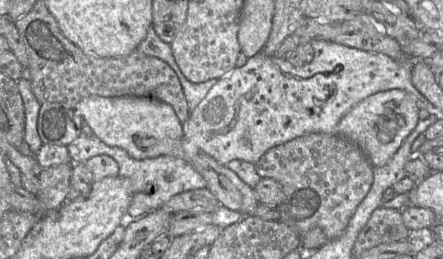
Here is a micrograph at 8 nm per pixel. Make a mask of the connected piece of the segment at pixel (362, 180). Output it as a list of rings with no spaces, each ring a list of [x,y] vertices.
[[[310,133],[274,147],[261,157],[255,168],[261,178],[273,179],[282,187],[285,200],[277,207],[279,221],[293,228],[301,238],[310,229],[319,227],[328,241],[343,234],[357,207],[369,193],[374,179],[374,167],[362,149],[337,134]]]

